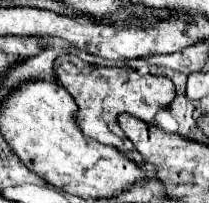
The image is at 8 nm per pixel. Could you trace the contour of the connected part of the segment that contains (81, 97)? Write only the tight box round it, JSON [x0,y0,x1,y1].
[54,55,174,151]

